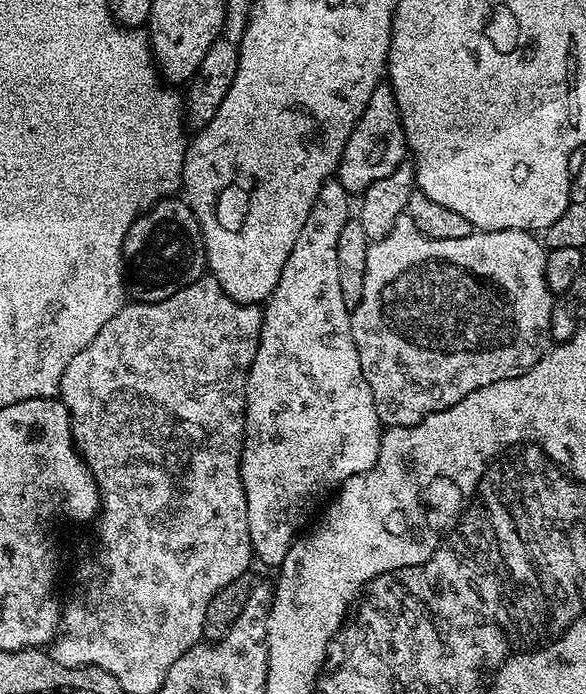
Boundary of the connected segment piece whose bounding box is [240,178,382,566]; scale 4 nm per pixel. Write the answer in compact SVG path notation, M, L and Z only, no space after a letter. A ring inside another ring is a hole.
M328 179L322 186L322 190L318 190L318 198L314 198L314 206L310 206L310 214L306 214L306 226L302 226L302 231L298 233L298 242L294 242L294 250L290 250L286 258L286 266L282 266L282 278L278 278L278 286L272 291L272 295L268 297L262 308L264 321L260 331L258 350L254 354L254 362L248 371L248 385L244 387L244 447L240 450L240 473L246 494L250 542L255 559L259 563L261 560L262 563L273 564L273 566L283 564L286 554L301 535L300 527L307 522L308 515L320 503L323 505L351 476L358 476L374 467L378 458L382 425L376 413L376 399L372 393L372 387L368 385L362 374L362 362L352 337L350 309L342 298L342 286L338 282L338 238L342 234L342 226L346 226L346 222L350 219L348 200L350 200L350 194L340 184L339 179Z

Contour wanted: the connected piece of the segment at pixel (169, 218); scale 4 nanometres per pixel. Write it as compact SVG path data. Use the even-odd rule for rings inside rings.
M183 199L157 200L137 216L124 239L126 288L133 301L162 302L162 298L170 298L170 294L179 290L181 284L189 284L205 272L200 224Z

